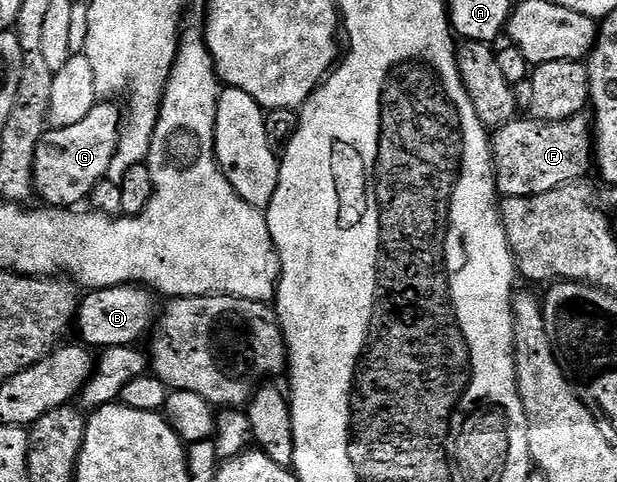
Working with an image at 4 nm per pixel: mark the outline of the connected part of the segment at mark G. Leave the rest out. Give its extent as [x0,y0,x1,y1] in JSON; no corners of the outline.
[33,102,123,209]

